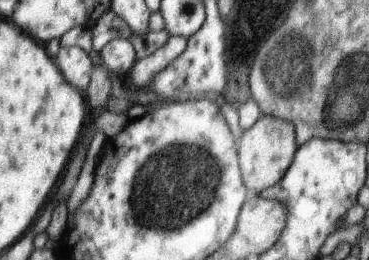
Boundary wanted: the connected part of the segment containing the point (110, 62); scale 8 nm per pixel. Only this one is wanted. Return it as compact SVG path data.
M124 38L110 40L98 52L99 60L115 75L127 77L135 61L132 43Z

